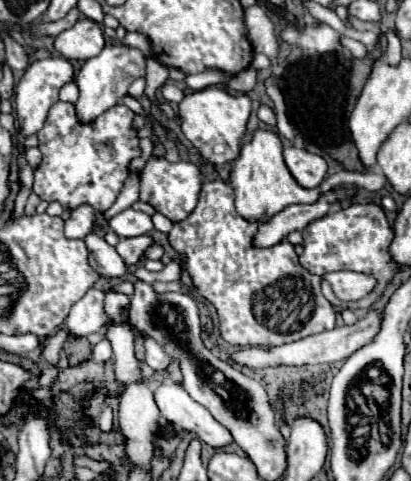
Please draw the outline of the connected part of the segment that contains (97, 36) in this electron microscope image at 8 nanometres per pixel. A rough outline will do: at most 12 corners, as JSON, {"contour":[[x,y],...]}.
{"contour":[[89,18],[55,38],[69,60],[89,60],[105,46],[103,30]]}

